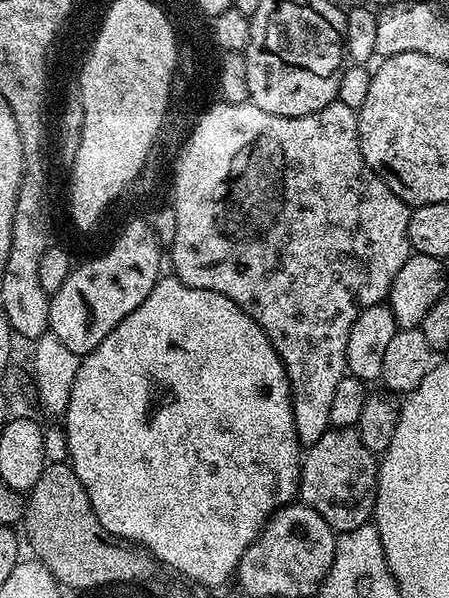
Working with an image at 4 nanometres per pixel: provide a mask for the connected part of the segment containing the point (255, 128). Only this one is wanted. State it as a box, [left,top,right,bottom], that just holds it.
[170,101,413,447]

